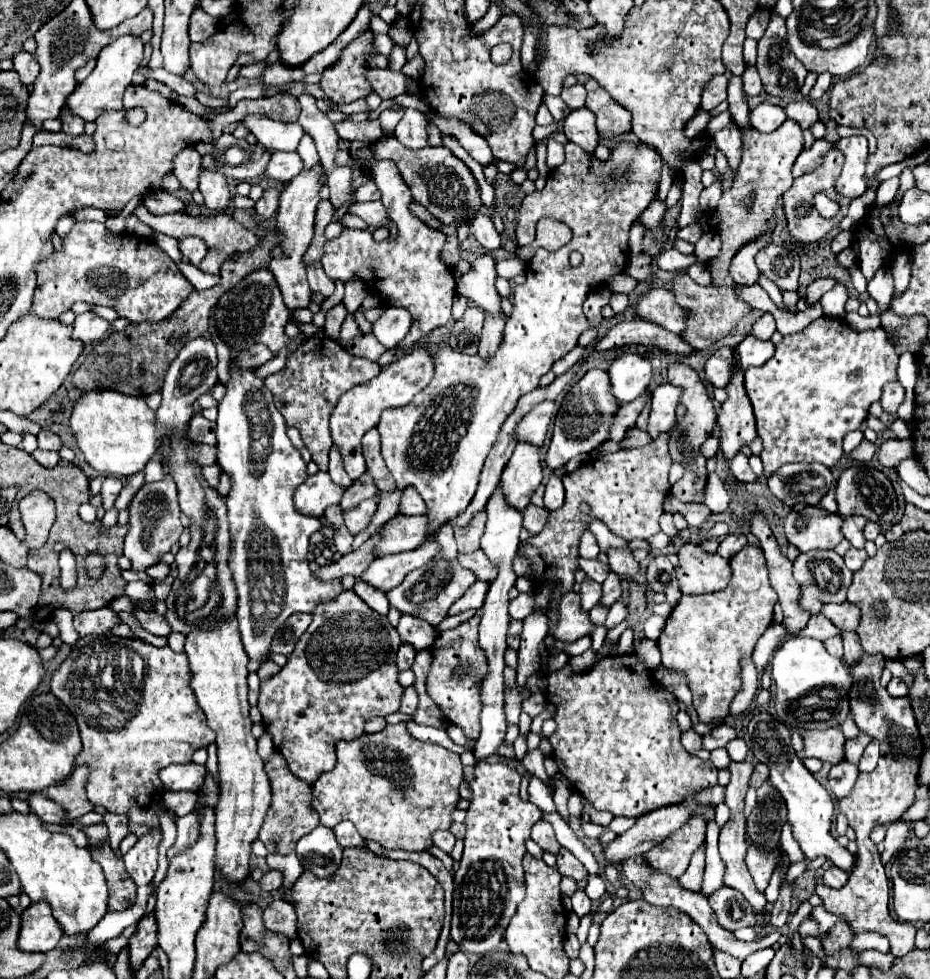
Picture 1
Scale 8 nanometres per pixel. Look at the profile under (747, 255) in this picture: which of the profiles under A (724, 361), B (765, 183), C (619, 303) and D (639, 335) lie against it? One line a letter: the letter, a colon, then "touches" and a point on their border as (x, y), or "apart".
A: apart
B: touches (737, 252)
C: apart
D: apart

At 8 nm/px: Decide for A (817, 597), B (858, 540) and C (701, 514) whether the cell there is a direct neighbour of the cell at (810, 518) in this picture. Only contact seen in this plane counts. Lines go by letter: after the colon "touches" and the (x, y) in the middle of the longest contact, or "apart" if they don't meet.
A: touches (817, 549)
B: touches (840, 527)
C: apart

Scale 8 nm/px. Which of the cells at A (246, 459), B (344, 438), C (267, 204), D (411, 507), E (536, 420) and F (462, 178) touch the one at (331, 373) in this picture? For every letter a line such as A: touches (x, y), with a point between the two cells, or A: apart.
A: touches (275, 404)
B: touches (337, 402)
C: apart
D: apart
E: apart
F: apart

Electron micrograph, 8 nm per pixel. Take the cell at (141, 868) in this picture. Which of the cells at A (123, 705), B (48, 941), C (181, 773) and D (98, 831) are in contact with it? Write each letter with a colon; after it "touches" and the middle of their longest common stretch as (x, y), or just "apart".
A: touches (148, 833)
B: apart
C: apart
D: apart

